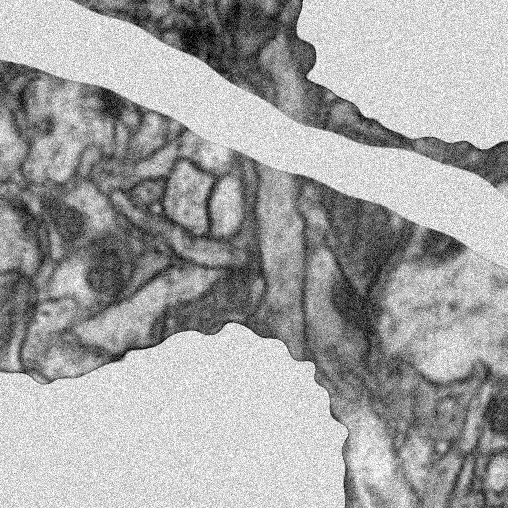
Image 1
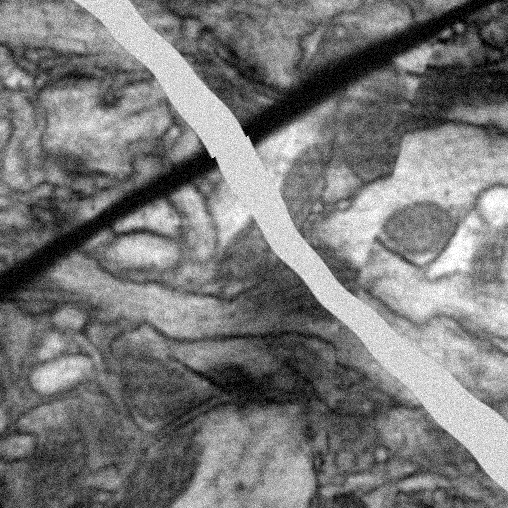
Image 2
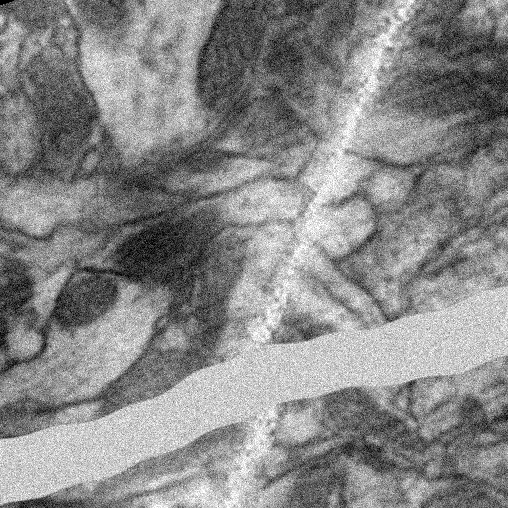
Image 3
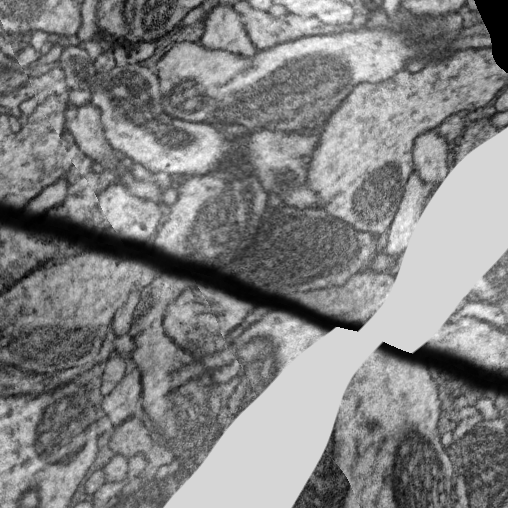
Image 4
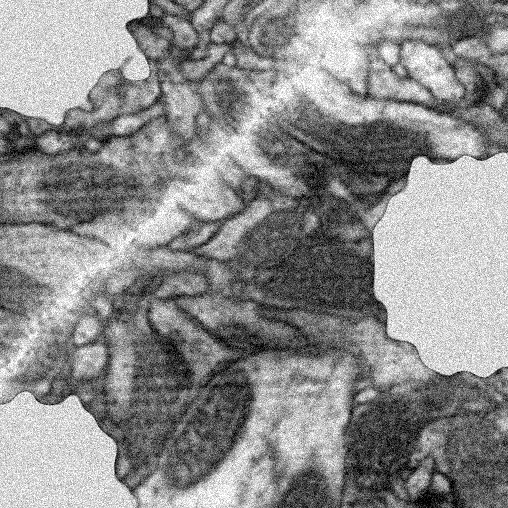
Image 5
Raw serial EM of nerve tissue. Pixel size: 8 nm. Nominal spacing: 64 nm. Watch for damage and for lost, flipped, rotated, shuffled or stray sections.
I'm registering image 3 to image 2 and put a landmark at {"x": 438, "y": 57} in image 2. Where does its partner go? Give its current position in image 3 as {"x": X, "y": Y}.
{"x": 137, "y": 507}

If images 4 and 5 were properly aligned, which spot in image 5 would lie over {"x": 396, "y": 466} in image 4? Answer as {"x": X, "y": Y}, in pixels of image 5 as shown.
{"x": 285, "y": 504}

